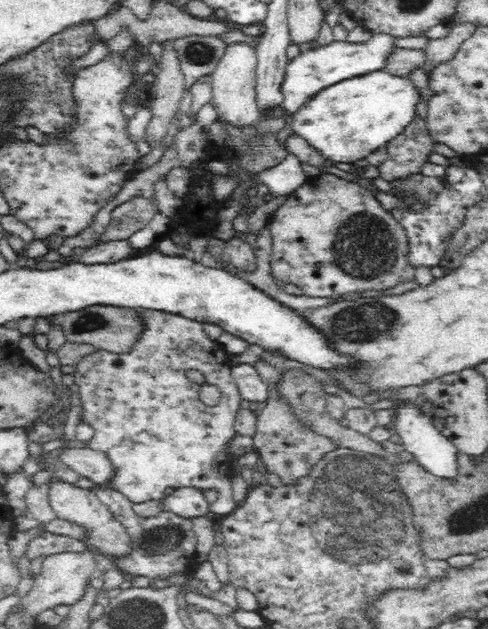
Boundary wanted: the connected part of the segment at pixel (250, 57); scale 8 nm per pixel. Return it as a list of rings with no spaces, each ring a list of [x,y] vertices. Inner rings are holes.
[[[229,44],[228,50],[220,59],[211,76],[211,107],[215,109],[218,120],[232,128],[249,128],[260,120],[256,102],[256,51],[249,44]]]

